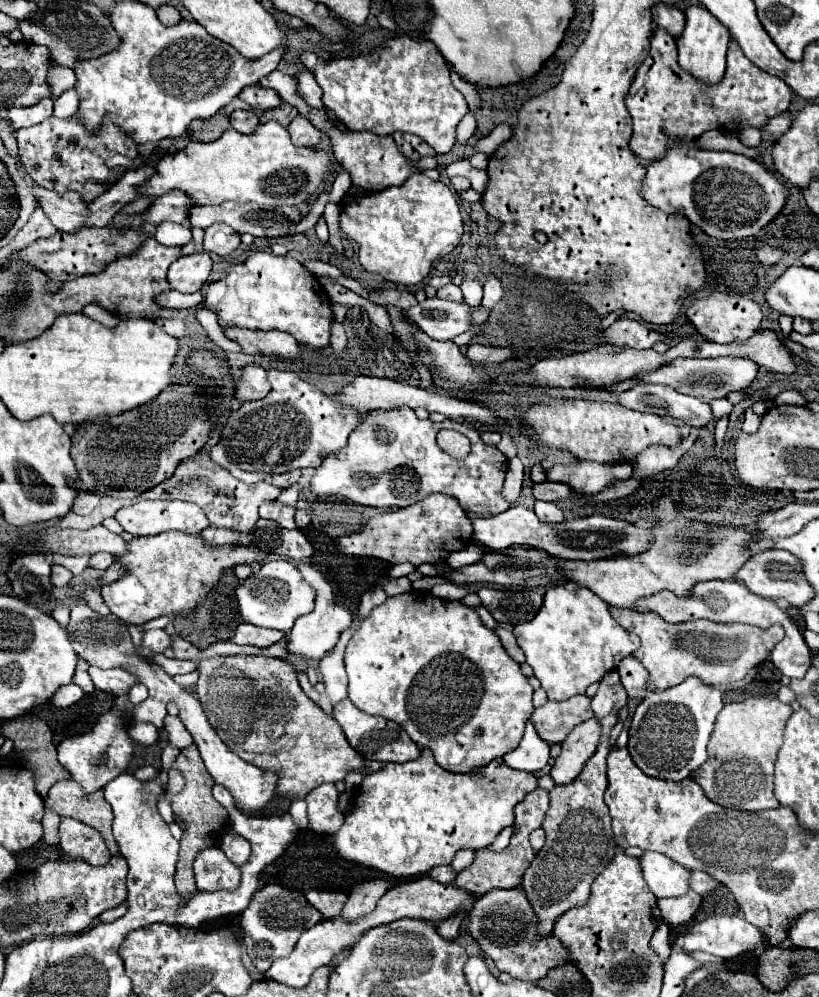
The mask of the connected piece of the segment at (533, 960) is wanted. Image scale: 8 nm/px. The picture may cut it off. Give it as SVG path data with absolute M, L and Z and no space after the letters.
M521 887L517 889L497 889L485 893L475 901L473 911L469 913L469 933L481 945L487 957L491 957L499 971L509 973L513 979L537 981L545 977L551 967L559 967L567 961L565 949L553 935L537 939L537 921L535 913L529 907L529 901Z

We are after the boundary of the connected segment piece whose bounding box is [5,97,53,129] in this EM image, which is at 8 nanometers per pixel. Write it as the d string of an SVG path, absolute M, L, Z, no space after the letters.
M43 99L39 101L37 105L33 107L23 107L23 109L9 109L7 113L7 119L11 121L11 125L15 129L21 129L21 127L31 127L35 123L41 123L45 121L47 117L53 115L53 99Z

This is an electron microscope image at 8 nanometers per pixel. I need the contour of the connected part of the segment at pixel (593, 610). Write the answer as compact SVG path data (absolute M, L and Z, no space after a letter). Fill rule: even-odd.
M571 583L549 587L537 617L515 625L513 635L551 701L583 695L589 685L617 669L621 659L639 647L639 637L609 617L603 599L587 587L571 587Z

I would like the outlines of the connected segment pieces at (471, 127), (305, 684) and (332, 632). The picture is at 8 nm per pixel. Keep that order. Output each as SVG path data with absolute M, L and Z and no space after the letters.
M467 113L457 127L457 143L467 143L469 137L475 133L475 129L477 129L477 121L471 113Z
M297 673L299 675L299 683L301 683L301 689L307 693L307 697L309 699L313 699L315 703L319 703L319 699L321 699L321 695L315 691L315 687L309 683L309 679L307 679L307 673Z
M299 565L299 571L303 573L303 577L313 585L313 589L317 591L317 599L315 599L315 609L309 615L303 615L295 621L293 629L289 633L285 633L285 641L287 641L287 653L289 655L301 655L301 657L313 657L313 659L321 659L325 653L329 653L337 641L339 635L351 627L351 613L339 605L333 603L333 595L331 595L331 585L325 581L325 577L313 567L313 565Z

